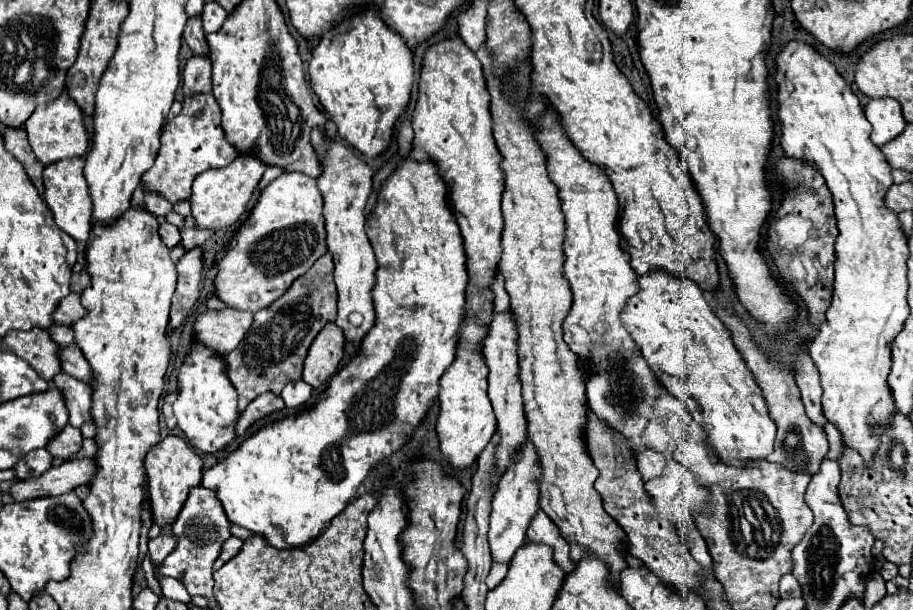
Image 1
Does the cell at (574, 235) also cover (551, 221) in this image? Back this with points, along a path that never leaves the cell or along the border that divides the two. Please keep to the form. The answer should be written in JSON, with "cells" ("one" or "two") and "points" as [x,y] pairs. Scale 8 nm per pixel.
{"cells":"two","points":[[538,143],[546,154],[548,175],[558,188],[562,211],[565,215],[563,276],[569,281],[572,290],[572,306],[567,315]]}

